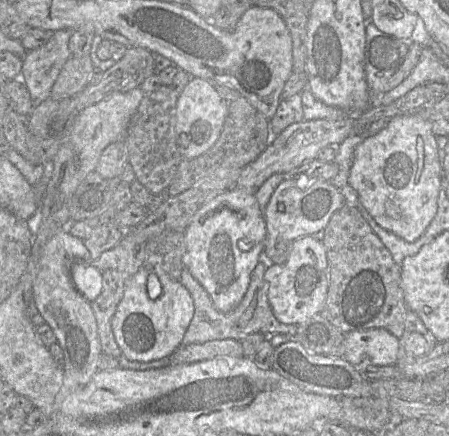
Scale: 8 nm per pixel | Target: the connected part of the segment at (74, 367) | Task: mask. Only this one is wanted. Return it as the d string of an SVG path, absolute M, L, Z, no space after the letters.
M63 229L58 230L49 239L41 253L32 285L36 308L45 323L53 330L57 343L63 350L63 385L67 389L74 389L77 385L89 381L98 371L98 359L102 353L91 301L76 289L70 277L70 266L75 261L93 260L82 239Z

